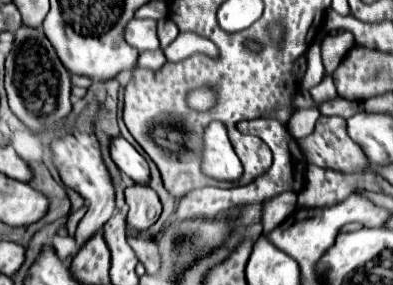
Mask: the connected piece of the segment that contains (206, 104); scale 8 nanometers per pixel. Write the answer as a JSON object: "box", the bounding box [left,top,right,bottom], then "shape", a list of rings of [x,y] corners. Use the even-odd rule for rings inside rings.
{"box":[187,86,215,112],"shape":[[[201,86],[201,88],[195,88],[187,94],[187,106],[195,112],[207,112],[211,110],[211,106],[215,106],[215,90],[207,88],[207,86]]]}

